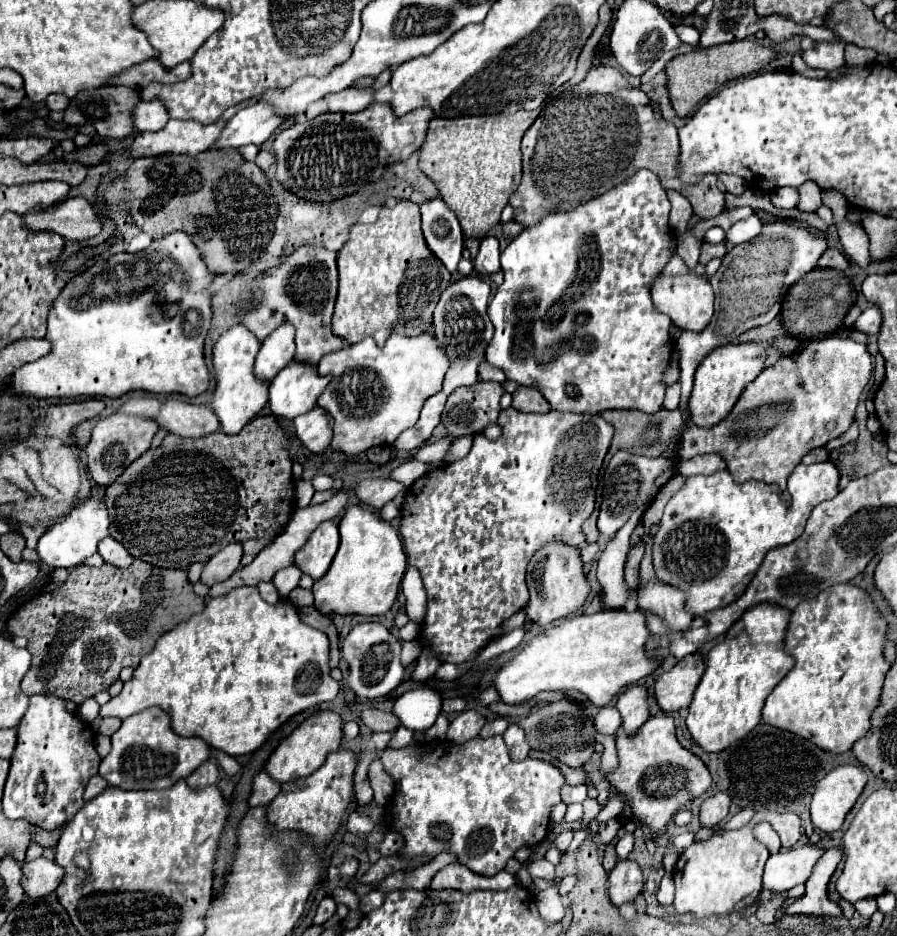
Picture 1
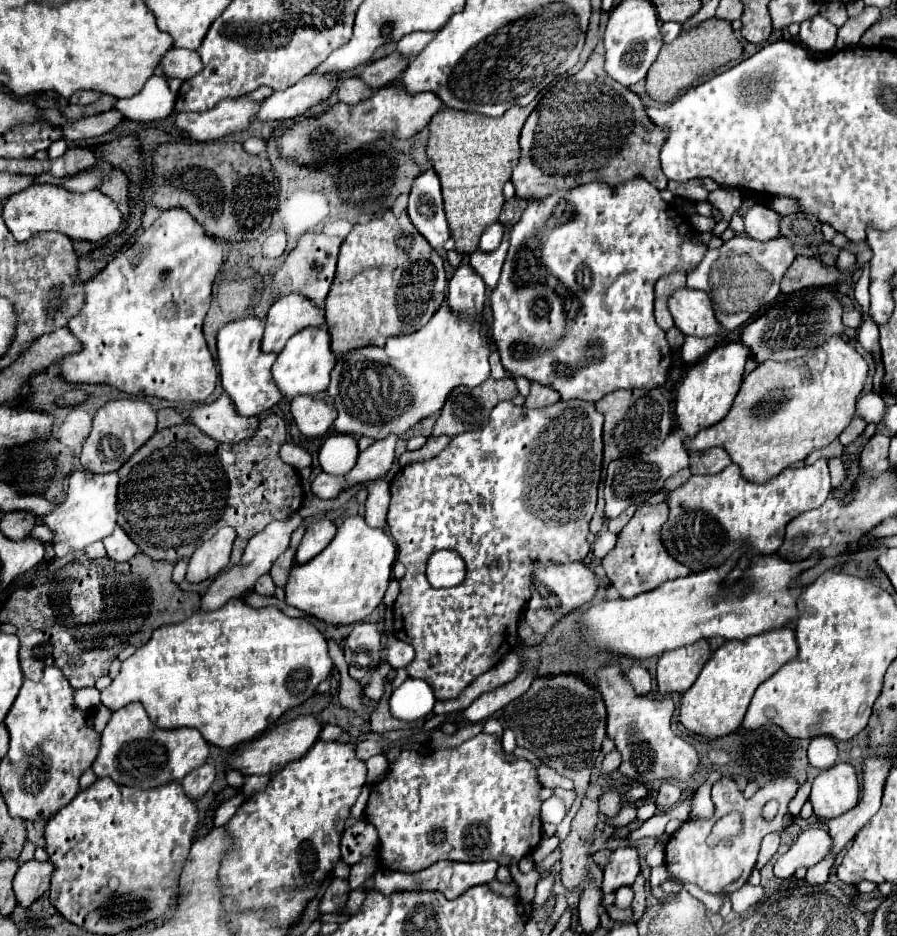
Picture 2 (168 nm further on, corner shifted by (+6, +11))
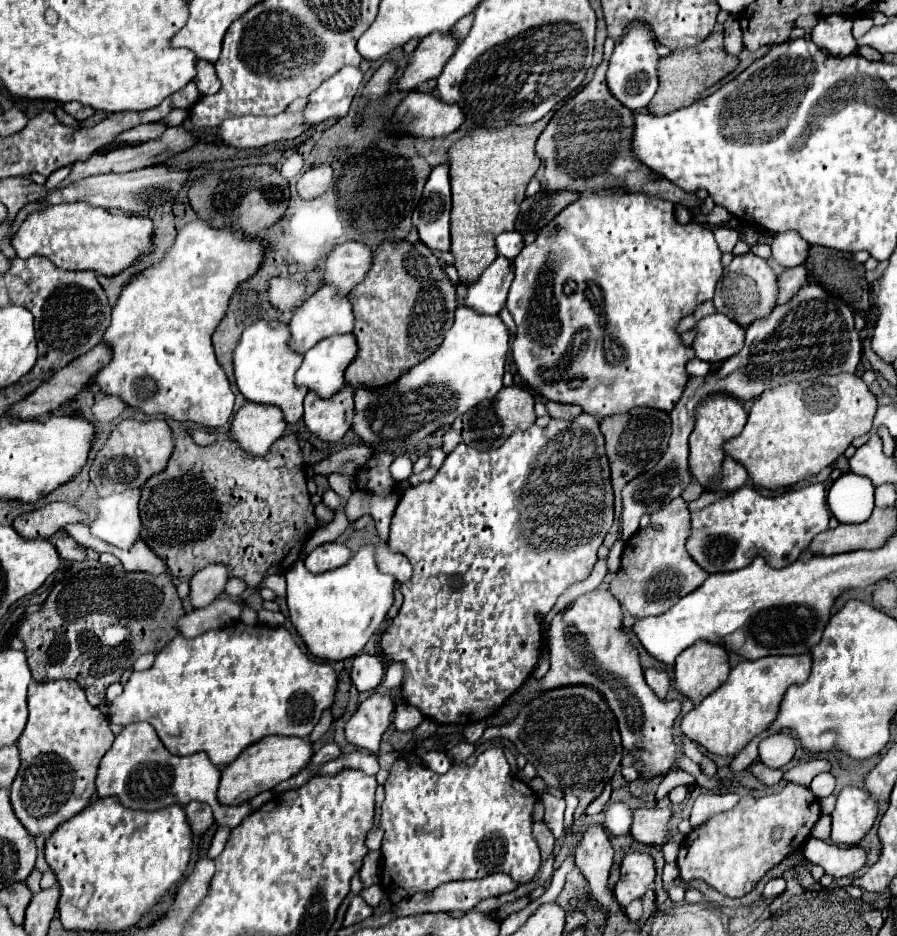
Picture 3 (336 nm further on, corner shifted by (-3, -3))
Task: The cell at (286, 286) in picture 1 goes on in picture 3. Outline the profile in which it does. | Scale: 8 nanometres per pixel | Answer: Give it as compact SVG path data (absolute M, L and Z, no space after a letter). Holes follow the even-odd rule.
M359 242L337 244L325 258L323 284L337 290L337 294L349 292L361 282L371 266L371 248Z

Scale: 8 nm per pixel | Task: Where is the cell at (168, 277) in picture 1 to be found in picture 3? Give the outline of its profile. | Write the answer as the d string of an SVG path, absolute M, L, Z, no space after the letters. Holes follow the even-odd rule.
M203 220L185 224L165 256L123 286L111 312L111 324L103 334L103 342L113 350L113 356L111 362L97 372L95 386L105 394L119 396L125 404L145 414L165 414L173 420L189 420L207 428L225 426L233 414L235 394L215 358L211 334L225 316L233 290L257 272L261 260L263 246L255 240L247 240L239 232L217 230Z

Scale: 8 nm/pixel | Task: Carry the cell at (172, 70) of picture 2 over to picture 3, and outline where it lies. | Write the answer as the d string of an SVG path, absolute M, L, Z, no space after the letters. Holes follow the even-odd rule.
M199 60L197 62L197 74L193 78L193 82L197 84L199 92L205 96L205 94L215 94L221 86L217 74L215 74L215 68L213 64L207 64L205 60Z

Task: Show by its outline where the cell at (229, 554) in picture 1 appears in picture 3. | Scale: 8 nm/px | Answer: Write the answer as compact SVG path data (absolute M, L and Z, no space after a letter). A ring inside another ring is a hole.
M209 564L199 574L191 578L191 604L193 608L203 608L219 598L225 590L229 580L229 566L227 564Z

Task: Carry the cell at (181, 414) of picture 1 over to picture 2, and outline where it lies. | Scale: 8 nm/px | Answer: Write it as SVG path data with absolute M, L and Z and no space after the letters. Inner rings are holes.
M222 394L212 404L202 404L192 408L186 416L192 418L194 426L198 426L210 438L230 444L252 438L258 432L258 424L260 424L258 416L242 418L234 410L234 402L230 402L228 394Z

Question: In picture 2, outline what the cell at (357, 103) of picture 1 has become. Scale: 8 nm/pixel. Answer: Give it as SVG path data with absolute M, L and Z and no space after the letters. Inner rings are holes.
M392 52L390 56L368 64L366 70L360 74L360 80L366 82L370 88L378 90L378 88L382 88L382 86L394 82L394 80L398 78L398 74L400 74L402 70L406 70L408 64L410 64L408 58L404 58L404 56L398 54L398 52Z

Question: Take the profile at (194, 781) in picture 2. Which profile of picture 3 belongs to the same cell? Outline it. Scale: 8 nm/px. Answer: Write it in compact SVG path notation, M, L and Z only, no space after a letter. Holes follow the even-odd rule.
M189 802L185 806L185 814L187 814L187 820L191 824L191 830L195 834L203 834L211 824L213 824L213 812L211 812L211 806L205 804L205 802Z

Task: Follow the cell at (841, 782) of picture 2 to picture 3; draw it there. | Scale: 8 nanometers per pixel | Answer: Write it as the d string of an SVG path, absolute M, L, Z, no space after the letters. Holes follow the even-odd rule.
M843 786L837 794L835 810L831 812L831 840L835 844L855 846L869 832L875 816L877 804L875 800L871 800L869 792L855 786Z

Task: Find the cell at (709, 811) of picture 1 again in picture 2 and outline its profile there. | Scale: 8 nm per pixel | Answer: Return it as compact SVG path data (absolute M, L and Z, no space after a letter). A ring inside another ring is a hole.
M722 778L712 786L712 802L714 802L714 816L708 820L686 820L668 840L666 844L666 868L672 874L674 880L678 882L694 882L698 884L704 892L712 892L712 894L730 894L738 888L742 888L756 864L758 858L758 850L760 850L760 842L766 834L770 832L778 832L782 830L782 820L784 814L788 812L788 802L794 798L798 790L798 782L794 782L794 778L776 778L774 782L768 782L766 786L762 786L750 800L746 800L742 796L742 792L738 790L734 780ZM768 800L778 800L780 802L780 810L776 814L776 818L772 822L766 822L762 818L762 808ZM730 810L736 810L742 814L744 818L744 832L736 838L730 838L728 842L722 842L714 848L708 848L706 844L706 836L710 834L712 826Z

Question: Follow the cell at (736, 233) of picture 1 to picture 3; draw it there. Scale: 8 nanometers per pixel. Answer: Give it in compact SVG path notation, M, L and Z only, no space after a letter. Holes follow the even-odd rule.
M779 232L771 236L771 254L773 260L785 268L801 266L807 260L807 240L803 240L797 232Z

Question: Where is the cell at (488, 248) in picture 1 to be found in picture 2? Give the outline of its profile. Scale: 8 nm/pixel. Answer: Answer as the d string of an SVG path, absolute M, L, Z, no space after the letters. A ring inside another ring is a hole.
M500 222L490 224L490 226L484 230L482 238L480 238L480 250L484 250L484 252L496 250L496 248L500 246L500 242L502 242L502 232L504 232L504 226L502 226Z

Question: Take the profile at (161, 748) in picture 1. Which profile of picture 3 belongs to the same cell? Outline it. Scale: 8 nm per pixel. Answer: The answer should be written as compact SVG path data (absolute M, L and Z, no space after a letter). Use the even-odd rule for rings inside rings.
M135 722L121 730L111 750L103 756L97 774L97 794L101 798L117 796L121 804L135 810L159 810L169 804L185 806L191 800L199 800L211 804L216 824L235 828L251 812L251 808L247 802L238 806L219 804L215 796L219 778L219 768L209 760L205 752L175 756L161 744L155 728L149 722Z

